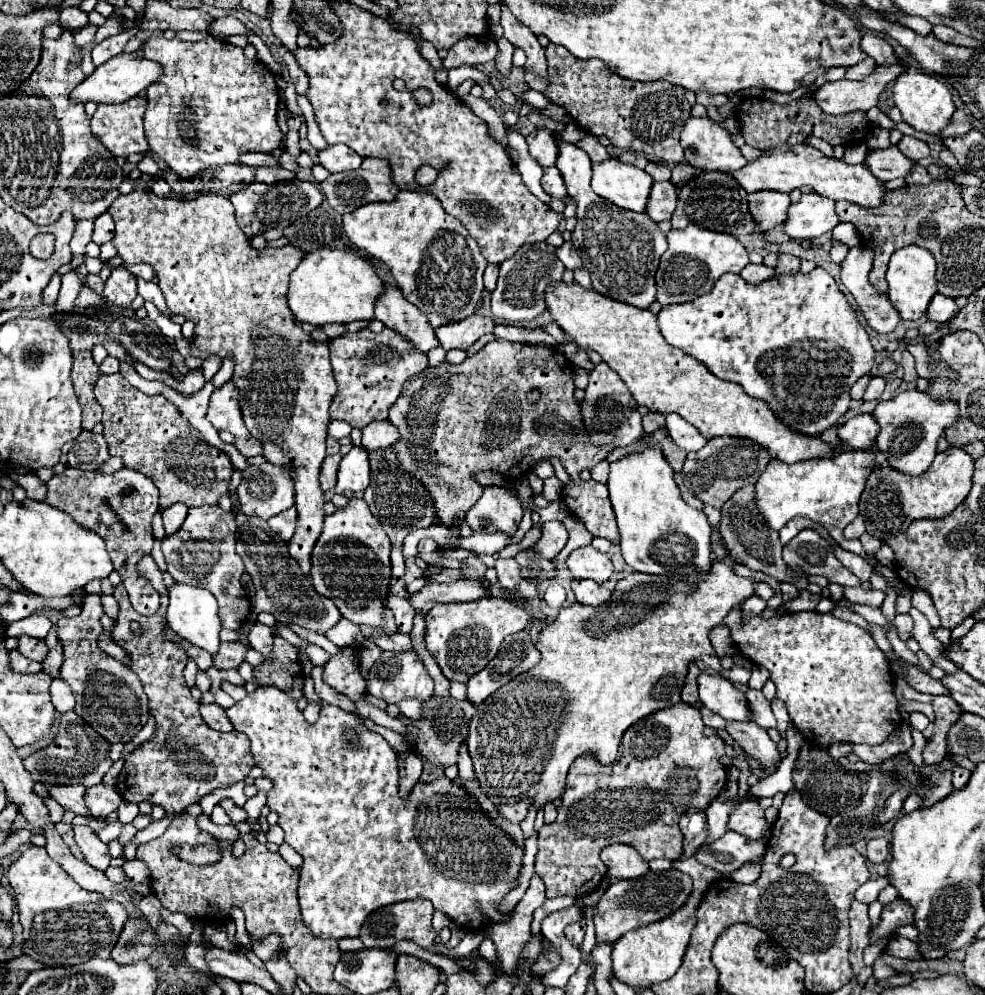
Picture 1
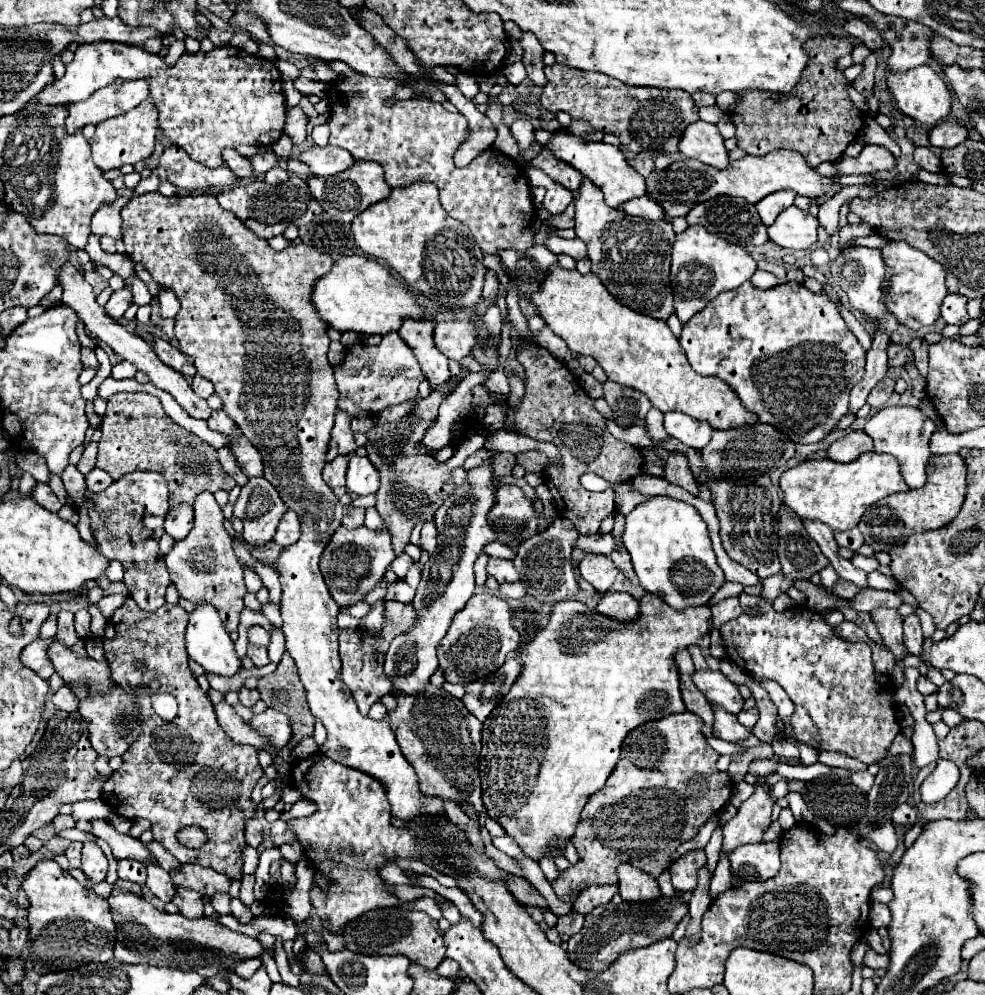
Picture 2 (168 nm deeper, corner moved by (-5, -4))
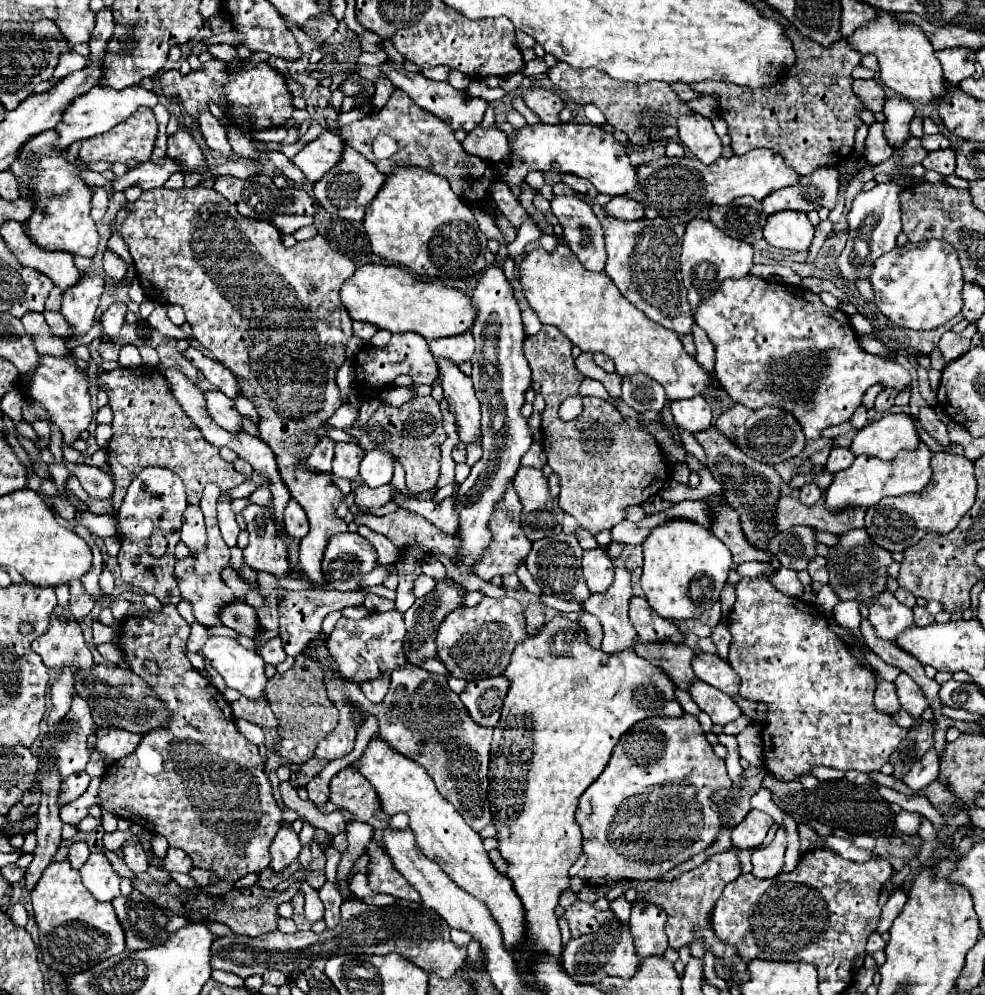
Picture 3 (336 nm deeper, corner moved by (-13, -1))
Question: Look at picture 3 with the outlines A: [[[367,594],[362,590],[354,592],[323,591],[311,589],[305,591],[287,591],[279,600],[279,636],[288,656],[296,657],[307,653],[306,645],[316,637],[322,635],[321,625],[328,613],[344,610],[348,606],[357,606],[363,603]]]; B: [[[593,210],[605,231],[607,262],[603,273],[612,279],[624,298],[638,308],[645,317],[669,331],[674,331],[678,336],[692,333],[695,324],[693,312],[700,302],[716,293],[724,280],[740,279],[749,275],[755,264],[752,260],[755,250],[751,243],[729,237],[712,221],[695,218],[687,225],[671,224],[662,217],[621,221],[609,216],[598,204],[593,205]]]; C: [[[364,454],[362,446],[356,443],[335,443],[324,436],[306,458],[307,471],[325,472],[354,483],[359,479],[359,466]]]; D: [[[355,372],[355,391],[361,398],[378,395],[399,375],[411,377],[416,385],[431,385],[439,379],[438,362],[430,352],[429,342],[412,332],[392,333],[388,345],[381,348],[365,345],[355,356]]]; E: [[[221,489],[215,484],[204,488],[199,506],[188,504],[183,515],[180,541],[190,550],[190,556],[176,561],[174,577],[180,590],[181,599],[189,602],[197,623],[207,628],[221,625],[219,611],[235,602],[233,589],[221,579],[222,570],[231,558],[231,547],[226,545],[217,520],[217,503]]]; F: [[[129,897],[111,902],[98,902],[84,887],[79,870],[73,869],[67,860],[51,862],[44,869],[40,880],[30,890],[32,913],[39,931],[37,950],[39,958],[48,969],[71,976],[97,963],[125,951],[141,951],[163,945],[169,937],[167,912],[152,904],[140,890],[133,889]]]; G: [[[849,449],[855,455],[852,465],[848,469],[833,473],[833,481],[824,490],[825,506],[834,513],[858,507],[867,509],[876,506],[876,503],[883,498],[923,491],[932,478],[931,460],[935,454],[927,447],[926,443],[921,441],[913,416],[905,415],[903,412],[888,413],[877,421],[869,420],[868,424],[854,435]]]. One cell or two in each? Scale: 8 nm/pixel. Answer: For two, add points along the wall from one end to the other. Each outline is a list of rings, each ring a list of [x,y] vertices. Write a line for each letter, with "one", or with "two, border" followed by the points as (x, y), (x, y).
A: one
B: two, border (685, 225), (680, 247), (680, 273), (689, 307), (693, 311)
C: two, border (335, 443), (333, 446), (332, 473)
D: one
E: two, border (199, 505), (204, 519), (207, 541), (204, 548), (190, 554)
F: two, border (111, 901), (113, 911), (124, 933), (124, 944), (126, 947)
G: two, border (920, 441), (914, 449), (901, 449), (889, 460), (883, 460), (864, 453), (855, 456)

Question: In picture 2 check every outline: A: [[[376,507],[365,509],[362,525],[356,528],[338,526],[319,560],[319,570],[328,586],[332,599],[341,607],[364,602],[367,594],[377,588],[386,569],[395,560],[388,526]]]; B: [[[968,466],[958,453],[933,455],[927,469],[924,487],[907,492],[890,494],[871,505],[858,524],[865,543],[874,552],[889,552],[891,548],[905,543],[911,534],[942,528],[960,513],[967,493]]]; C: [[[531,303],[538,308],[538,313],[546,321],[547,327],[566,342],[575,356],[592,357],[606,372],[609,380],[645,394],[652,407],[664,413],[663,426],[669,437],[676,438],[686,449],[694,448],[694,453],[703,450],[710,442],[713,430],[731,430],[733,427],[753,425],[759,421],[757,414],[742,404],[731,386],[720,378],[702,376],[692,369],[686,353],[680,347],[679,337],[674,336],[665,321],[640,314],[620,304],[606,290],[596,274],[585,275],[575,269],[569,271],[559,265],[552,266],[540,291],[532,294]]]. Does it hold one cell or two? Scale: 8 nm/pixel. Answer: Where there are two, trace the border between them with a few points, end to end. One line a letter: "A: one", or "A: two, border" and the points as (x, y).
A: two, border (363, 522), (371, 529), (382, 528), (387, 531)
B: one
C: two, border (664, 413), (670, 410), (686, 413), (699, 421), (705, 421), (713, 429)

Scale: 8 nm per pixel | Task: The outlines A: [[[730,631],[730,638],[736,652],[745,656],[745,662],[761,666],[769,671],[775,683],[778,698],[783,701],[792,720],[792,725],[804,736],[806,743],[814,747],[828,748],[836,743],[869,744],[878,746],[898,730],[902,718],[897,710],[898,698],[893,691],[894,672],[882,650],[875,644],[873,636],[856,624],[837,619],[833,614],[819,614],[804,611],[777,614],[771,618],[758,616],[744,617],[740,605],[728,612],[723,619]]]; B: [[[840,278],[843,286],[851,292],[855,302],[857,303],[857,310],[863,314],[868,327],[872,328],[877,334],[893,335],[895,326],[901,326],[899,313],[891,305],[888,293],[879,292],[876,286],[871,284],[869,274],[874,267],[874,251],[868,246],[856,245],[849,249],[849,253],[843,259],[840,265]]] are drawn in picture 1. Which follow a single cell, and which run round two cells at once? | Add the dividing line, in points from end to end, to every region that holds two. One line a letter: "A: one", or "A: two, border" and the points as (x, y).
A: one
B: one

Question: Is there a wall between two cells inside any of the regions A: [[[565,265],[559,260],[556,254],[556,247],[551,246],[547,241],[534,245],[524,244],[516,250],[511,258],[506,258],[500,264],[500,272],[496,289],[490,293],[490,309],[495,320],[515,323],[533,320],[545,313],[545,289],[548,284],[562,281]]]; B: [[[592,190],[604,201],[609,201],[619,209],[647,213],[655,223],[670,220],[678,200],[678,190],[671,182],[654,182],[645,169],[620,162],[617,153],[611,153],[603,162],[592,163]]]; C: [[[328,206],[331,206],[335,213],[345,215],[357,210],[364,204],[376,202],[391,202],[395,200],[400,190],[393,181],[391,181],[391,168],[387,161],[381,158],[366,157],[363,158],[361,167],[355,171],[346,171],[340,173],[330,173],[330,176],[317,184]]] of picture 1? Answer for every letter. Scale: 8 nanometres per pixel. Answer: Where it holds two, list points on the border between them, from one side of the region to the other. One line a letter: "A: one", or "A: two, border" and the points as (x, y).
A: one
B: two, border (654, 182), (650, 186), (648, 197), (643, 207), (644, 212)
C: one

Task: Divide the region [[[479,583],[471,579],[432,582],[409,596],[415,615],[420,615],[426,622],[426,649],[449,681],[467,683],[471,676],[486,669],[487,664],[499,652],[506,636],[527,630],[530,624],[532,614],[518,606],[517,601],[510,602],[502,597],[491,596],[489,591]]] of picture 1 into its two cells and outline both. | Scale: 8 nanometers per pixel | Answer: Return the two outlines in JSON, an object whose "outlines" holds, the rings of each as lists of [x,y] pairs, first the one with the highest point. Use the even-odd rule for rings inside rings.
{"outlines":[[[[471,579],[432,582],[426,584],[419,592],[410,594],[409,600],[415,615],[424,619],[435,605],[473,602],[488,597],[489,591],[479,583]]],[[[489,595],[473,602],[438,604],[424,618],[426,622],[426,649],[439,664],[445,678],[449,681],[467,683],[471,676],[486,669],[487,664],[495,658],[502,646],[503,639],[510,634],[527,630],[532,614],[518,606],[517,601],[510,602],[502,597]]]]}

